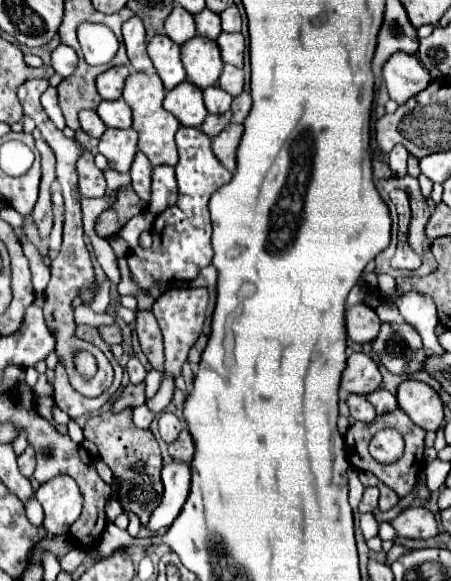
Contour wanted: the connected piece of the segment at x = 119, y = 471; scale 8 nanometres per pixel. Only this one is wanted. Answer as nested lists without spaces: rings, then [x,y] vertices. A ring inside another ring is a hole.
[[[125,408],[121,412],[103,412],[99,416],[89,418],[89,422],[83,428],[83,434],[87,440],[91,440],[101,460],[113,470],[113,476],[121,482],[119,488],[119,502],[123,508],[135,512],[141,520],[141,524],[147,524],[153,510],[161,502],[163,494],[163,482],[161,482],[161,450],[151,434],[151,430],[139,430],[135,428],[131,420],[131,408]]]

